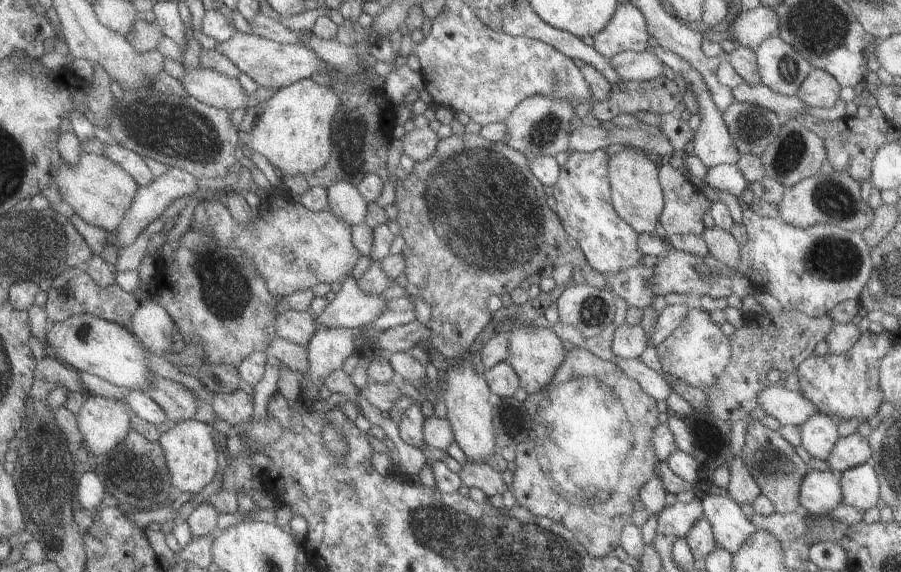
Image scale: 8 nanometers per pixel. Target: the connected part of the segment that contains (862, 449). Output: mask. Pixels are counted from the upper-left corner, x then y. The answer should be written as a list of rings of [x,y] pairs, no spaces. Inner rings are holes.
[[[856,431],[850,436],[838,438],[830,456],[824,461],[832,471],[840,474],[856,464],[868,462],[870,456],[872,456],[872,448],[867,440]]]

